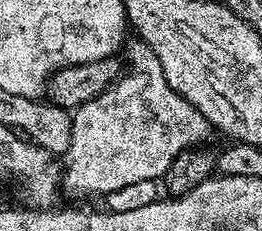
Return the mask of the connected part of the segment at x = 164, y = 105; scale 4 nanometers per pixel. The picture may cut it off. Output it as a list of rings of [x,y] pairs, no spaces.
[[[142,41],[129,42],[128,47],[128,67],[126,63],[126,70],[121,74],[120,78],[108,87],[101,95],[94,101],[88,101],[86,105],[75,108],[71,112],[72,116],[72,137],[70,145],[68,146],[68,153],[66,156],[66,166],[62,171],[62,179],[65,184],[68,183],[80,195],[108,195],[111,191],[124,191],[127,187],[132,187],[135,183],[148,183],[151,179],[156,181],[163,180],[164,175],[170,169],[170,165],[174,160],[181,155],[183,151],[191,151],[199,148],[208,139],[208,131],[210,132],[210,125],[206,121],[206,117],[202,117],[202,113],[198,113],[198,109],[194,109],[194,105],[190,105],[190,101],[186,101],[179,93],[172,88],[166,81],[166,77],[162,73],[162,65],[158,61],[158,57],[154,57],[154,53]]]

